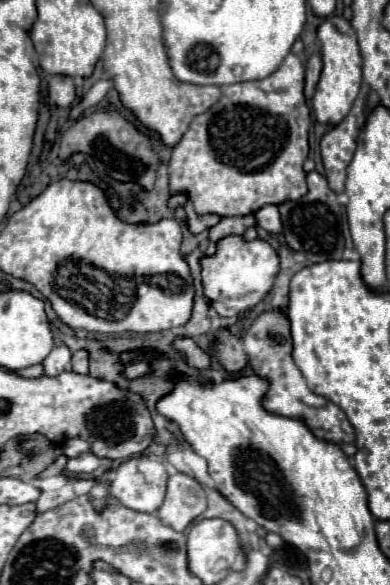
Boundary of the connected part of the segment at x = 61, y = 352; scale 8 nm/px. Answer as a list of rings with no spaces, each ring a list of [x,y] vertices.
[[[66,345],[54,347],[50,355],[44,359],[44,375],[58,375],[70,369],[70,359],[72,359],[72,351]]]

